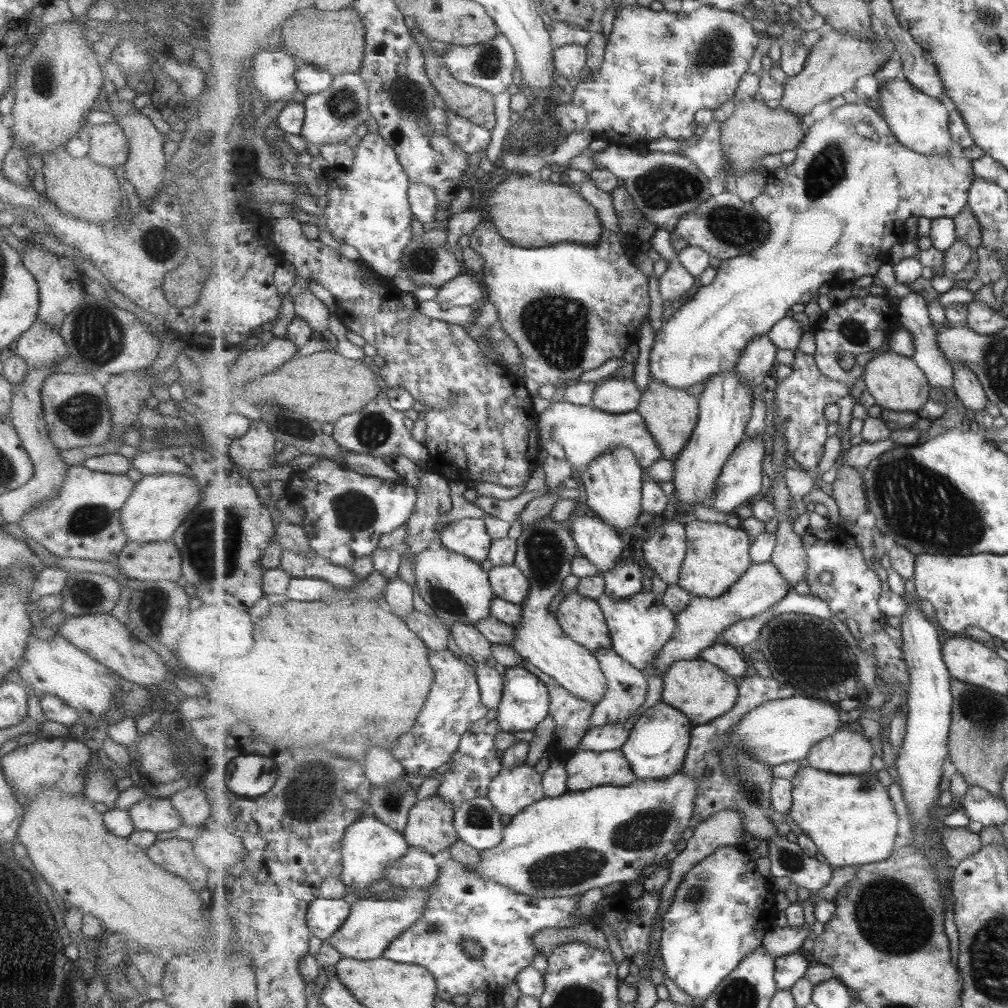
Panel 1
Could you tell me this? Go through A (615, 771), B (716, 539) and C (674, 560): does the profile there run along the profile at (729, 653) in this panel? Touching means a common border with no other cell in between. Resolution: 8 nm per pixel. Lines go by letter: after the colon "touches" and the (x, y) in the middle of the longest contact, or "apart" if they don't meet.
A: apart
B: apart
C: apart

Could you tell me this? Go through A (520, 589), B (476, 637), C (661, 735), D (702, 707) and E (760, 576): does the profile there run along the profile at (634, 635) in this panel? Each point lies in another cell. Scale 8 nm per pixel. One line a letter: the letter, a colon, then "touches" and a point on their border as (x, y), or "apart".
A: apart
B: apart
C: apart
D: apart
E: touches (665, 644)

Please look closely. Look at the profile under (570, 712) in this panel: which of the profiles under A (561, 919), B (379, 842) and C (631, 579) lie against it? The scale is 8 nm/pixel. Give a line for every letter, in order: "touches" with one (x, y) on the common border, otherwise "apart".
A: apart
B: apart
C: apart

